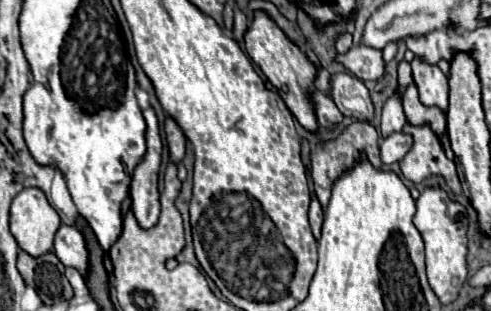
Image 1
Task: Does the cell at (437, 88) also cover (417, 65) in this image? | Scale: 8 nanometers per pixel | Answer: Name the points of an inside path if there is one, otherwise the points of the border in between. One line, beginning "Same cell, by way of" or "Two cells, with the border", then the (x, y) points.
Same cell, by way of (428, 78)

